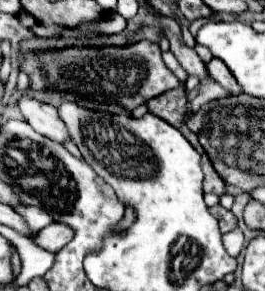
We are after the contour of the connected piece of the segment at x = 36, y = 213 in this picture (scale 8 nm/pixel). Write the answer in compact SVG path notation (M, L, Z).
M16 207L16 211L28 221L28 227L32 231L40 231L42 227L46 227L54 221L54 219L50 219L50 215L46 215L46 209L42 209L42 207Z

